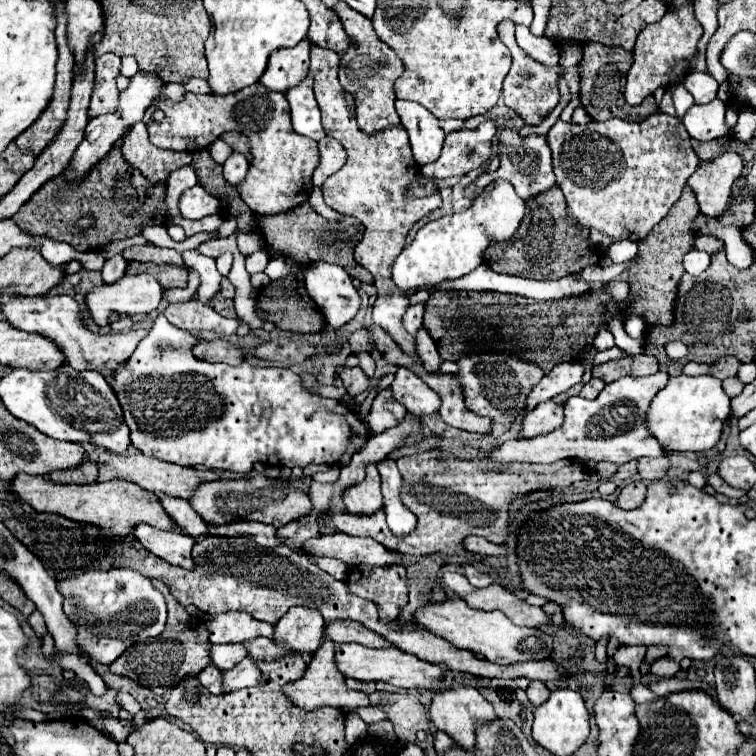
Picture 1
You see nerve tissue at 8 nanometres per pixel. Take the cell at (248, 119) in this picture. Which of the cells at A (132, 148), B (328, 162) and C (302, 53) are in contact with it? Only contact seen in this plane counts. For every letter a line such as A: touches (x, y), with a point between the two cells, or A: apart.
A: touches (161, 147)
B: touches (317, 164)
C: touches (270, 89)

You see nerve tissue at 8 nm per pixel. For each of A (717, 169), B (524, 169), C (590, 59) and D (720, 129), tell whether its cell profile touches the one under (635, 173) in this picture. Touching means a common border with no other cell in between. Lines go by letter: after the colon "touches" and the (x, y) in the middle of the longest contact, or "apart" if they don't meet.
A: touches (692, 173)
B: touches (551, 160)
C: touches (624, 119)
D: touches (686, 129)

